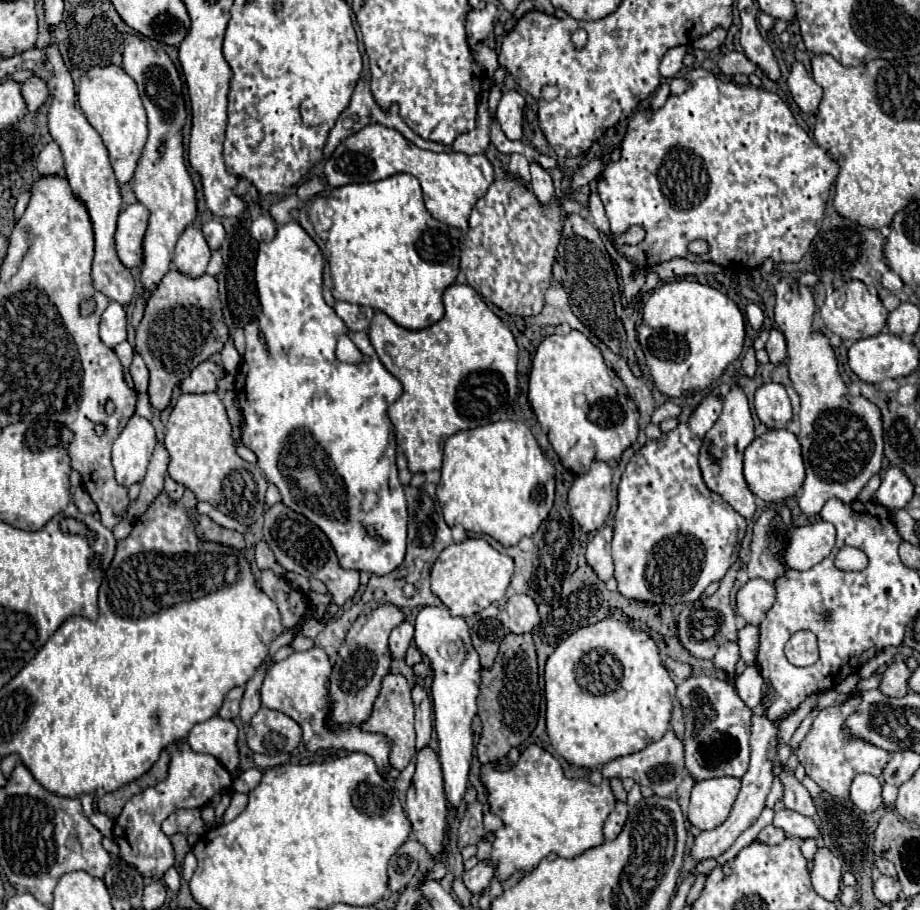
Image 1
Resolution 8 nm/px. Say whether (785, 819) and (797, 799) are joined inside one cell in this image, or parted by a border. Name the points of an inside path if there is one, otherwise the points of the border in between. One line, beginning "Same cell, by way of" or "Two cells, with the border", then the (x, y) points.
Two cells, with the border (785, 808), (791, 809), (792, 811), (797, 811), (800, 815), (805, 815), (808, 816), (810, 819), (818, 821)

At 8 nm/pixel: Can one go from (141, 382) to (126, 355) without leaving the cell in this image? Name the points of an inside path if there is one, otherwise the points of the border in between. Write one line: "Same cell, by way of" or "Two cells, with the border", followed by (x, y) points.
Two cells, with the border (135, 353), (132, 365), (130, 365), (130, 375), (132, 375), (132, 379), (134, 380), (135, 389)

